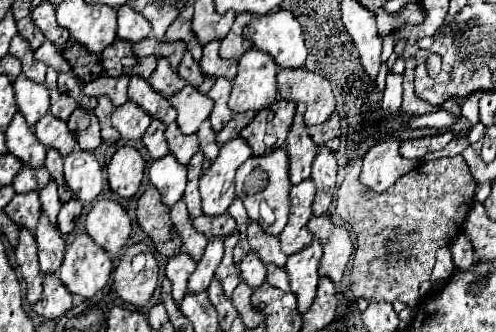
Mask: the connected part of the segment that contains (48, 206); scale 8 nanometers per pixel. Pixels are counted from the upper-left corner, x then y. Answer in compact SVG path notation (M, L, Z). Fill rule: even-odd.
M50 181L48 187L44 191L40 191L40 201L42 201L42 211L48 215L52 227L56 227L56 217L58 217L58 211L62 207L60 199L58 199L58 193L56 193L56 183Z

